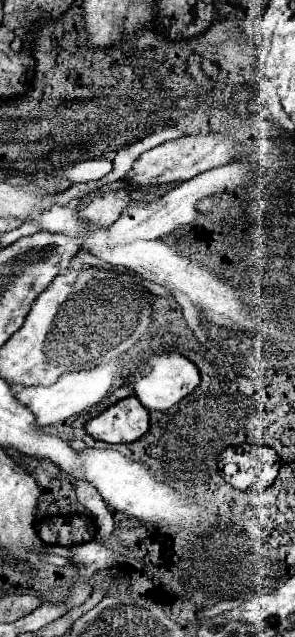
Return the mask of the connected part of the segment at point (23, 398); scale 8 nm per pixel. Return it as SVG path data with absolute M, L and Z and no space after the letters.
M105 362L101 366L95 366L91 370L79 370L79 372L67 372L59 378L57 384L49 386L49 388L27 388L27 390L19 390L17 400L31 410L31 414L35 416L35 424L37 426L47 426L53 422L59 422L63 418L69 416L79 416L81 412L89 410L91 406L95 406L97 402L101 402L109 390L111 390L111 362Z

